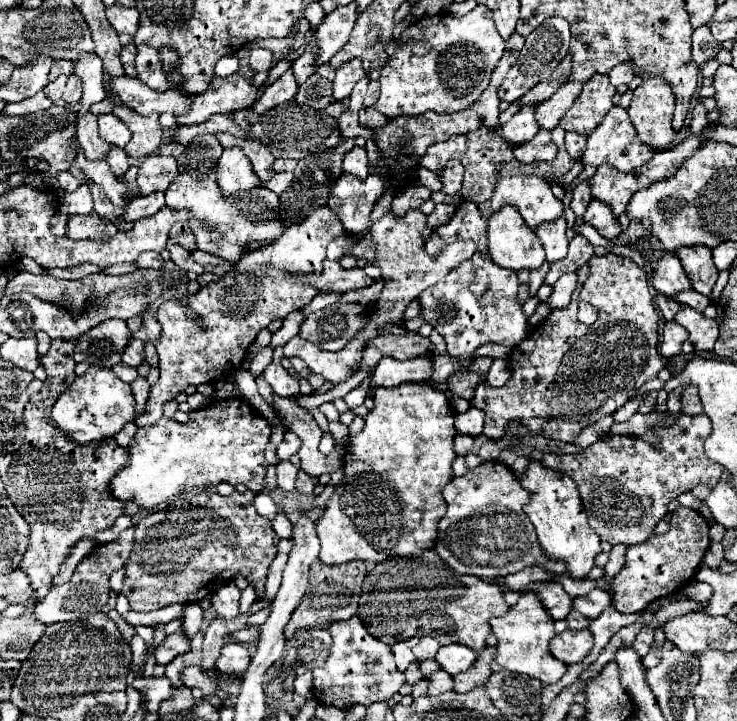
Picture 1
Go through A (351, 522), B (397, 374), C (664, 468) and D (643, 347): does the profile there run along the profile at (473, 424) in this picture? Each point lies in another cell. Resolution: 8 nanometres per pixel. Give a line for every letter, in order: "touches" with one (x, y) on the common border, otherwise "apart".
A: touches (454, 423)
B: apart
C: apart
D: touches (484, 416)

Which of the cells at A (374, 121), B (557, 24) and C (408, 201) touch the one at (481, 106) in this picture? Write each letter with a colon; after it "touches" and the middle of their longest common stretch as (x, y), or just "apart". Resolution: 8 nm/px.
A: touches (382, 125)
B: touches (509, 70)
C: touches (406, 185)

